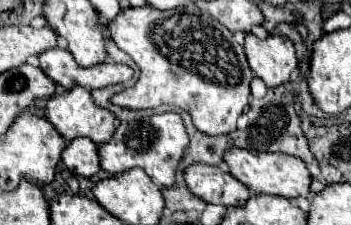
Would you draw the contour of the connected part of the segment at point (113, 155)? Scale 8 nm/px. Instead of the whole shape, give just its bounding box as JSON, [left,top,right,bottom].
[99,113,189,187]

